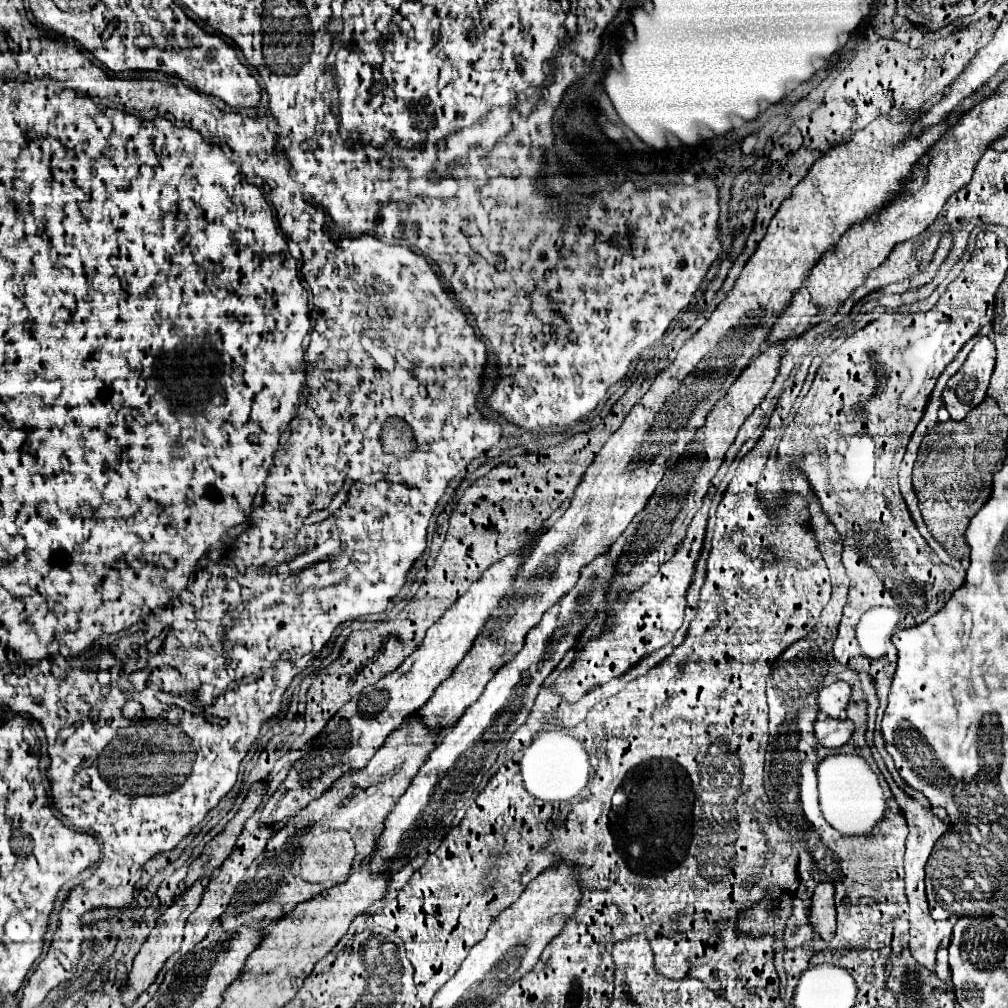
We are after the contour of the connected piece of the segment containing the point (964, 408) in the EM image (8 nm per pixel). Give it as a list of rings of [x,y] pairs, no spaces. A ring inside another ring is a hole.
[[[982,336],[968,354],[962,368],[948,380],[944,388],[942,398],[952,420],[962,420],[986,398],[994,362],[996,348],[988,336]]]

